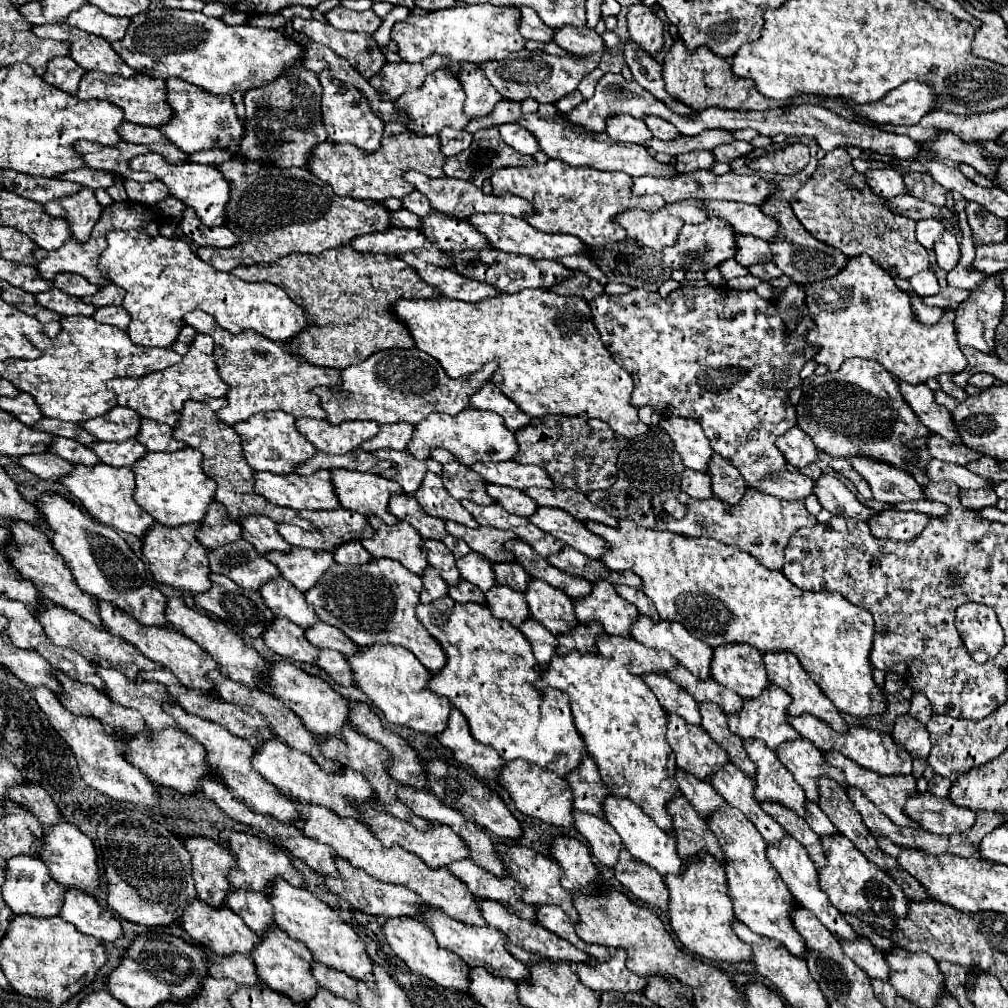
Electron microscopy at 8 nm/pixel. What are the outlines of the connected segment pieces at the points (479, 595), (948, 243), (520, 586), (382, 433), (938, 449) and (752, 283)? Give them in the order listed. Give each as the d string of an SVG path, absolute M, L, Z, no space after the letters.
M459 579L459 585L449 587L447 595L457 603L469 603L469 601L483 603L483 591L475 585L471 585L469 581L463 581L463 579Z
M945 231L935 241L935 253L937 253L937 265L945 271L951 271L959 263L959 245L955 241L955 235L951 231Z
M505 561L505 563L495 563L493 565L493 571L495 571L495 581L499 585L507 585L515 591L523 591L527 589L527 579L529 579L529 573L515 561Z
M399 421L399 423L385 423L379 425L379 433L367 441L361 443L361 449L365 451L377 451L377 449L399 449L403 451L407 447L407 441L413 437L413 425Z
M929 433L927 437L927 449L931 457L945 461L945 463L957 463L957 465L969 465L971 461L977 461L983 457L983 453L975 453L973 449L967 449L961 443L951 443L935 433Z
M745 275L745 277L739 277L739 279L729 281L727 285L729 285L731 289L755 289L759 283L761 283L761 279L753 277L753 275Z

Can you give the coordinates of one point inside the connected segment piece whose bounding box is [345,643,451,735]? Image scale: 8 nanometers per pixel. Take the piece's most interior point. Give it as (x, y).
(395, 681)

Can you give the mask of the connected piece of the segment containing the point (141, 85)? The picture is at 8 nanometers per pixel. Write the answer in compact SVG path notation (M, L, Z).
M87 71L79 81L75 97L81 101L87 99L111 101L113 105L123 109L125 121L145 125L145 127L159 127L171 115L171 109L167 109L167 103L163 101L163 79L147 77L145 73L137 73L135 77L121 77L121 75L107 75L99 71Z

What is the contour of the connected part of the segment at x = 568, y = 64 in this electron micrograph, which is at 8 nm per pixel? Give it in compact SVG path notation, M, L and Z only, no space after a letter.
M521 49L515 53L509 53L505 59L501 61L487 61L483 65L479 65L479 69L485 73L485 77L491 81L491 85L497 89L497 93L503 99L511 99L511 101L525 101L525 99L535 99L537 103L555 103L561 97L565 97L567 93L575 91L577 85L581 83L581 79L599 67L601 61L601 53L591 53L585 57L557 57L557 55L549 55L545 51L529 51L529 49Z

